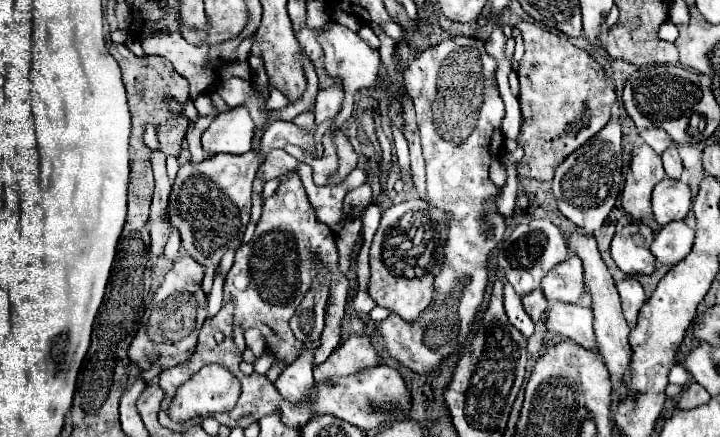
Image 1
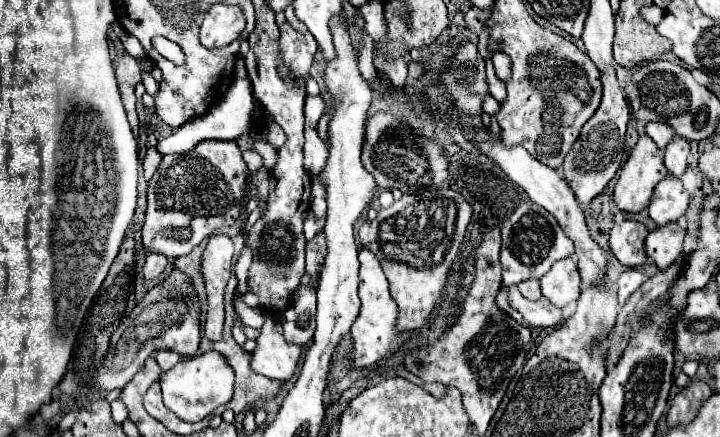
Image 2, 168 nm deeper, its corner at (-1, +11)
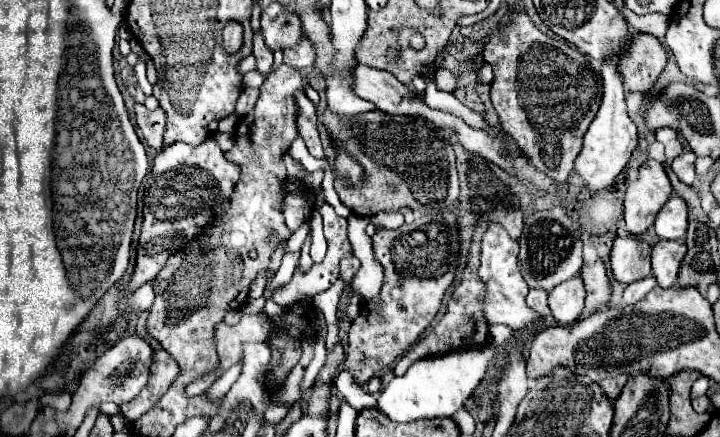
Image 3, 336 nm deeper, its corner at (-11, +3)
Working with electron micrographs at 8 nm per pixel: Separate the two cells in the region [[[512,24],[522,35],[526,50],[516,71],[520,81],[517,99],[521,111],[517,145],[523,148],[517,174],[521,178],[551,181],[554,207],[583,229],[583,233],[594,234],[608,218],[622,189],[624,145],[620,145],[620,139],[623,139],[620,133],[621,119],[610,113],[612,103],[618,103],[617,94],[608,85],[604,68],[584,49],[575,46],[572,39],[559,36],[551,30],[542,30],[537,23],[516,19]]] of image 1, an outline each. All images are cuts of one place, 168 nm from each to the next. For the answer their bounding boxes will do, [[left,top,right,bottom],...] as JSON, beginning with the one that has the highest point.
[[512,19,618,181],[551,116,624,234]]

